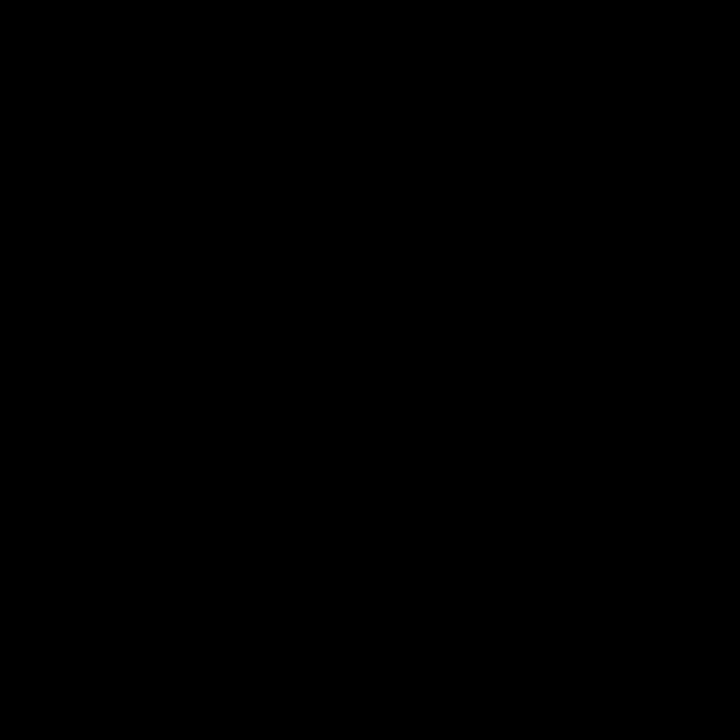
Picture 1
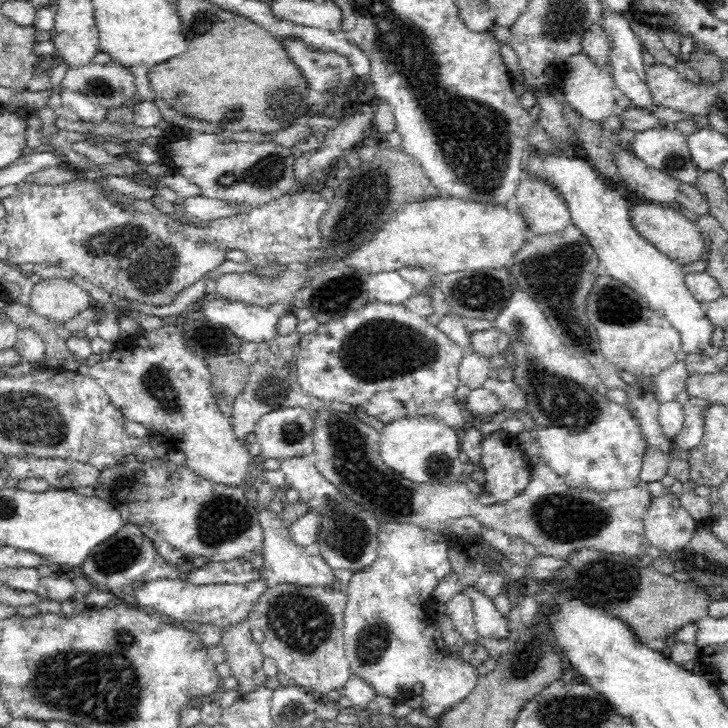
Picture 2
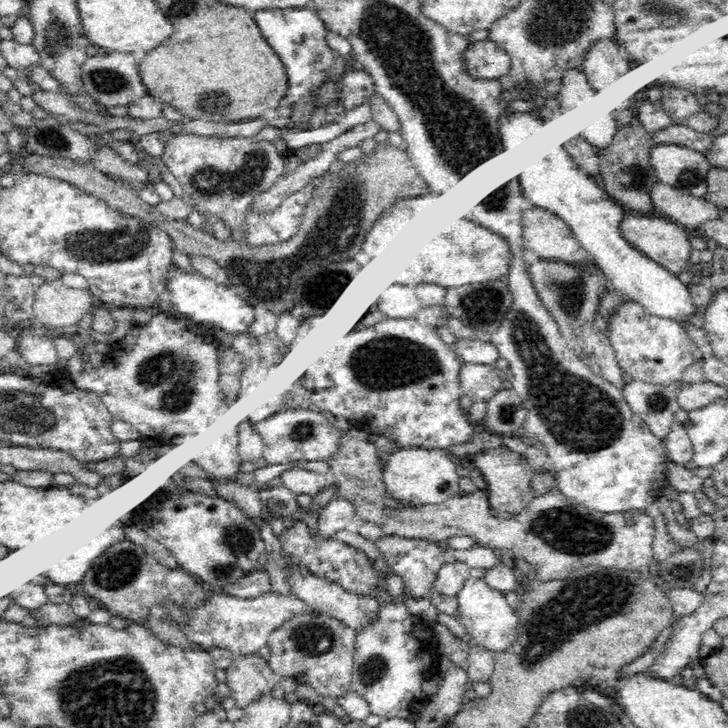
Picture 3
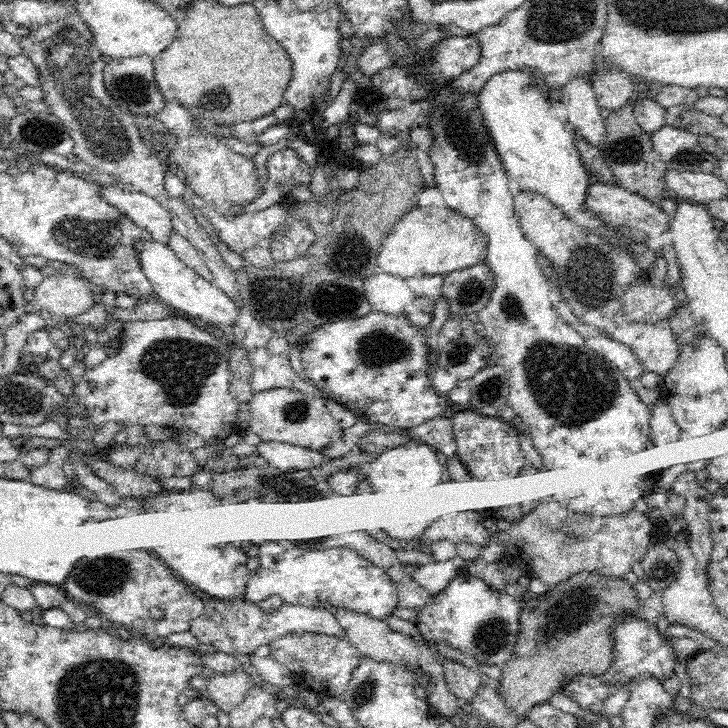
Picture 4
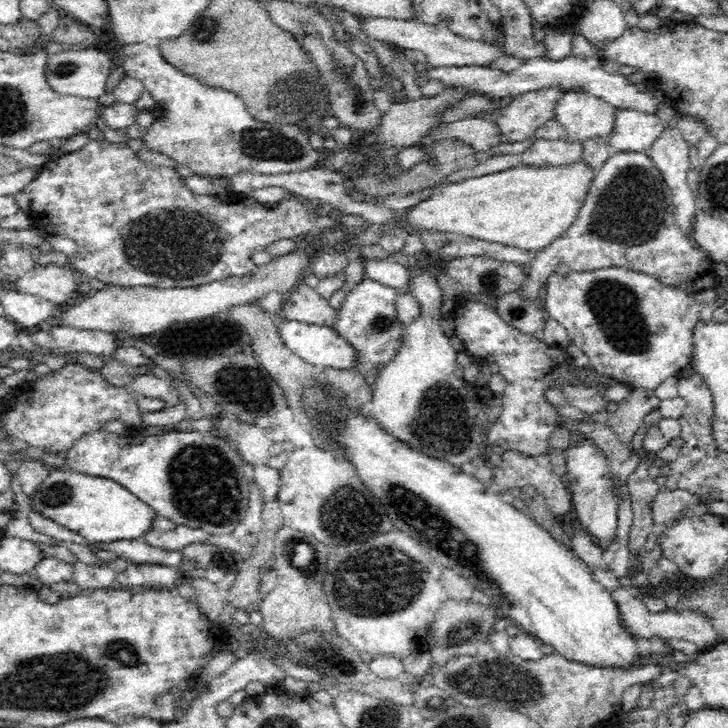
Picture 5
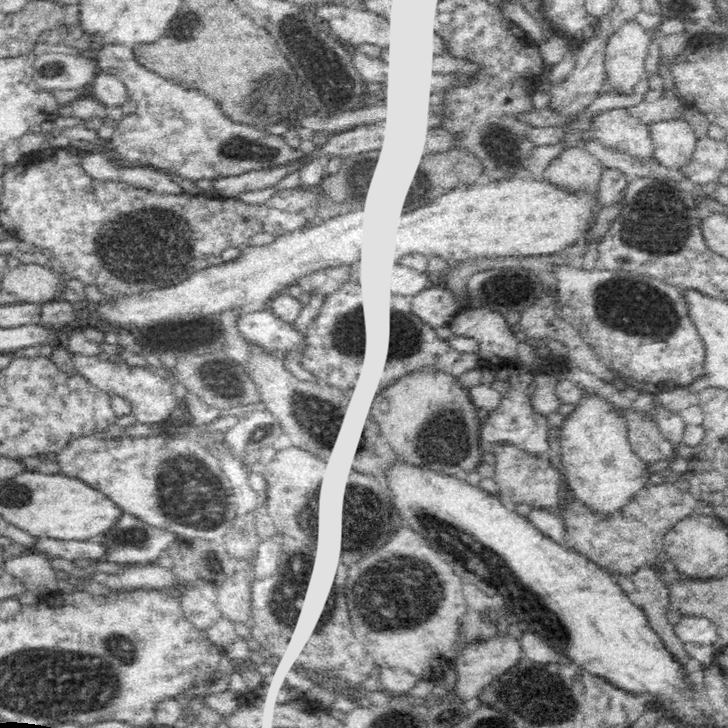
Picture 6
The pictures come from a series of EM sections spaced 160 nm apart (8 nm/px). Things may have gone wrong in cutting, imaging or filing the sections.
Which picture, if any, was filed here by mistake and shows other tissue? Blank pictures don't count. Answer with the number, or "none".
none

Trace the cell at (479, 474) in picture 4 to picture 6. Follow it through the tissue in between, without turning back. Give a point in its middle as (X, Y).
(521, 478)

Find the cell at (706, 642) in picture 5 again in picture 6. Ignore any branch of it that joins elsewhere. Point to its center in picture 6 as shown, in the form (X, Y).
(692, 629)

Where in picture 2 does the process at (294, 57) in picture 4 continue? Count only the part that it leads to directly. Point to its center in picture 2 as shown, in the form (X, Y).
(325, 71)

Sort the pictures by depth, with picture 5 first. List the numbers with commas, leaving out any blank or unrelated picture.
5, 6, 2, 3, 4

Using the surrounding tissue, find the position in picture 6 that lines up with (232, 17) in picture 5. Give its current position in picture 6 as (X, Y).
(213, 13)

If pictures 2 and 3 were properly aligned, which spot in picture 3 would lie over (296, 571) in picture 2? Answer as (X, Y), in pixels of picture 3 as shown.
(303, 581)

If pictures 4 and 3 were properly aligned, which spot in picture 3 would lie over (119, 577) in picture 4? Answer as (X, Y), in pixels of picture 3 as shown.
(126, 577)

